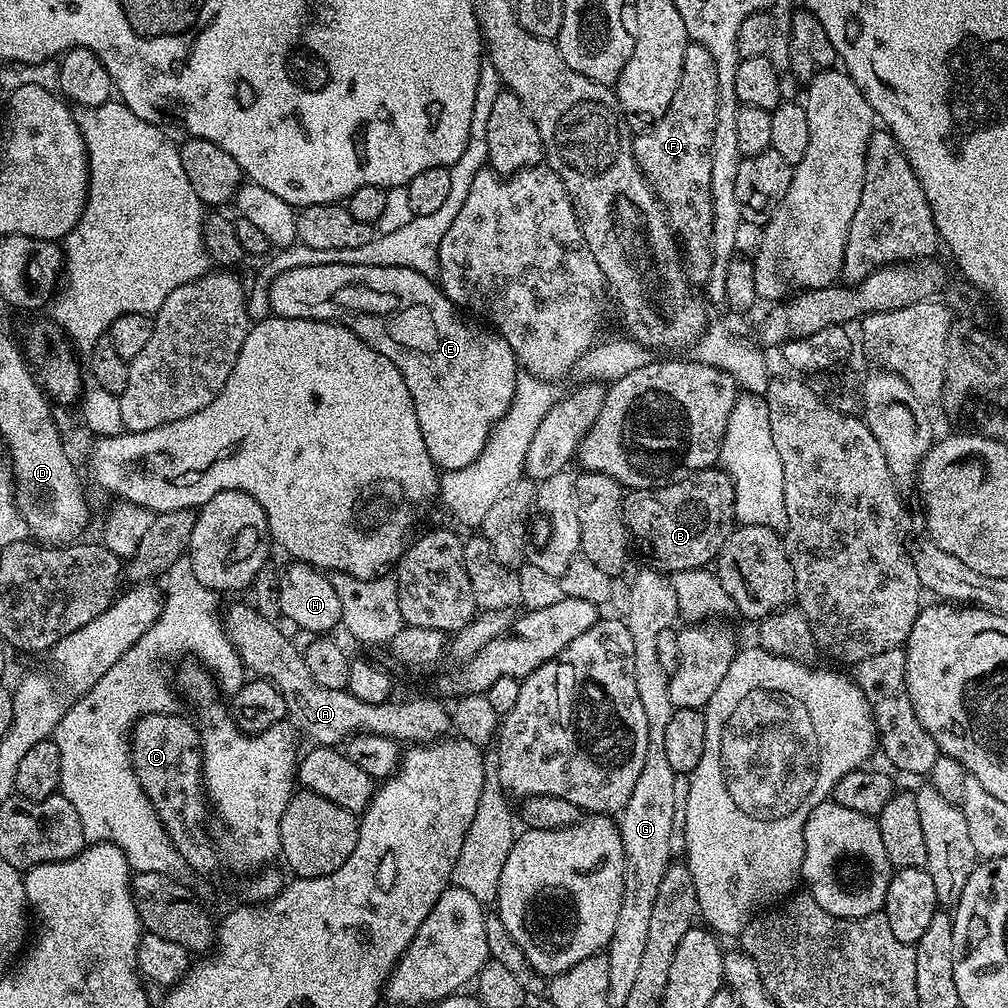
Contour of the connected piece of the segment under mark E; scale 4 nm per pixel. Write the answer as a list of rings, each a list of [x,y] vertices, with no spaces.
[[[298,266],[278,274],[268,293],[272,316],[339,322],[343,328],[362,338],[366,346],[394,362],[398,374],[402,374],[406,382],[406,390],[410,390],[418,414],[418,426],[422,426],[422,442],[426,442],[426,450],[437,469],[449,472],[470,466],[470,462],[482,452],[494,425],[510,410],[518,375],[516,355],[510,350],[510,342],[479,323],[467,324],[460,317],[463,316],[461,309],[446,298],[439,283],[431,276],[423,276],[418,270],[402,266]]]

